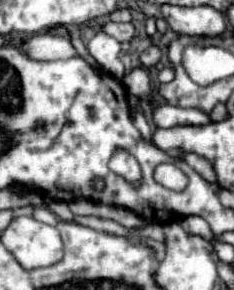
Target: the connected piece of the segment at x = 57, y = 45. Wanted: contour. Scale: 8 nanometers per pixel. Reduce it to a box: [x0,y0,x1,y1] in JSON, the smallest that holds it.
[24,35,78,61]

